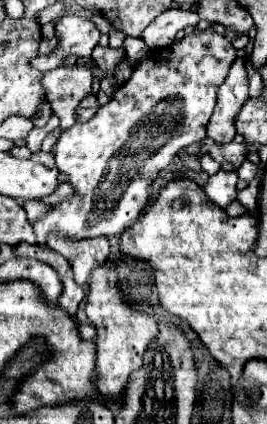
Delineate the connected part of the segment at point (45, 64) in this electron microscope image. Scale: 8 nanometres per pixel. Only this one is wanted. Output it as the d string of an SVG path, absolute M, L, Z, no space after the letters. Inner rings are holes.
M62 16L56 22L56 38L58 46L50 54L36 56L36 60L32 60L32 66L36 70L48 72L54 66L62 66L68 56L76 56L90 64L94 78L98 80L104 78L104 70L92 60L92 50L100 40L100 30L92 20L80 16Z

